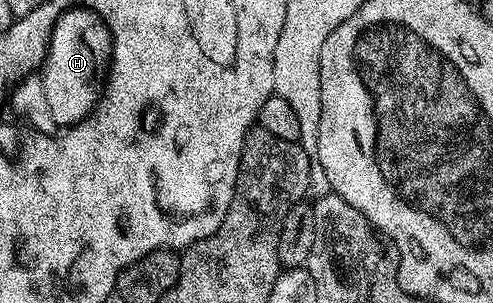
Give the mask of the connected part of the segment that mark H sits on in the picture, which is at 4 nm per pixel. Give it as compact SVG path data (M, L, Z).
M81 21L81 25L56 25L52 29L57 33L53 37L53 54L47 55L49 105L52 106L53 120L60 125L76 125L85 120L97 106L97 89L100 84L100 72L104 68L105 53L108 52L108 33L101 29L101 21Z

